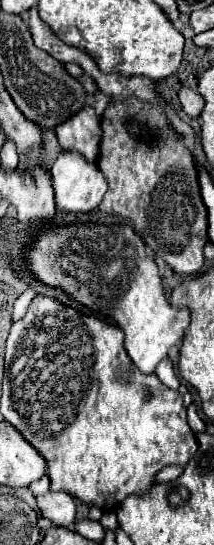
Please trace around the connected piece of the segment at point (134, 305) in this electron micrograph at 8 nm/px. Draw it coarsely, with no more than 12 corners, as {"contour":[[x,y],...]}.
{"contour":[[129,224],[41,232],[35,278],[93,312],[155,372],[183,340],[155,258]]}

